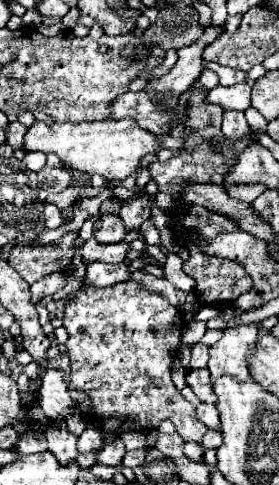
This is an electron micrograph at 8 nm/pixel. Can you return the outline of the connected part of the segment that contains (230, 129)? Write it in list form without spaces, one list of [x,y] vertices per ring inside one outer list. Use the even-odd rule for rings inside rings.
[[[223,111],[223,135],[227,139],[243,139],[251,133],[249,123],[245,121],[245,115],[241,111]]]

